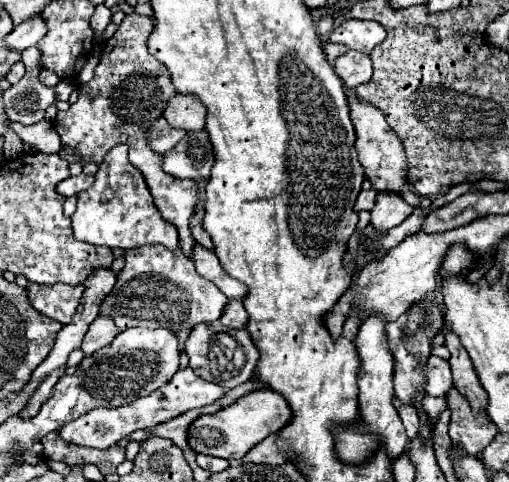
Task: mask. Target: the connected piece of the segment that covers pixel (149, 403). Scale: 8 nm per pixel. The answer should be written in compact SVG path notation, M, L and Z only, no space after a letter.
M192 368L178 370L176 376L164 388L158 388L150 396L138 398L128 406L96 408L92 412L86 412L78 420L72 420L72 422L64 424L58 430L58 434L64 442L72 442L72 444L78 444L78 446L110 448L116 442L120 442L122 438L126 438L128 434L132 434L134 430L144 430L144 428L162 424L162 422L166 422L166 420L170 420L170 418L174 418L182 412L188 412L192 408L202 408L206 404L212 404L212 402L220 400L220 396L224 396L224 392L226 392L226 388L220 388L218 384L200 380L200 376L196 376L196 372L192 372Z

